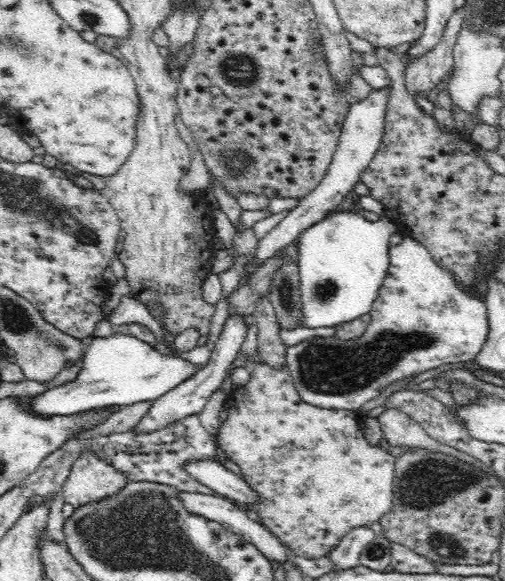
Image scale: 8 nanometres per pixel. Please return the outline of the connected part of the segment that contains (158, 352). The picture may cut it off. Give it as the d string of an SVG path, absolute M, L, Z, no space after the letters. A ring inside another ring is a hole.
M117 332L116 335L107 338L95 337L91 345L87 347L78 378L75 381L51 387L45 393L32 398L28 402L28 412L44 419L55 416L77 416L77 414L85 414L91 410L105 410L105 408L113 410L139 402L151 403L178 389L201 369L202 365L193 364L183 357L170 353L167 346L151 346L131 335Z

